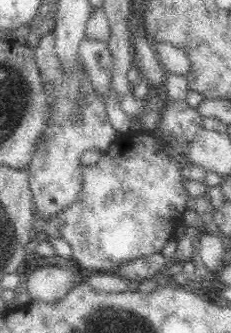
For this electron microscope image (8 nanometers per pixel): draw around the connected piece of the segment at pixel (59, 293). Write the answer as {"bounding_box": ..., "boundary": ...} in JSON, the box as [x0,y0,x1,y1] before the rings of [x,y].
{"bounding_box":[26,263,78,304],"boundary":[[[65,263],[40,266],[28,277],[26,289],[31,303],[56,304],[64,299],[78,281],[75,271]]]}

